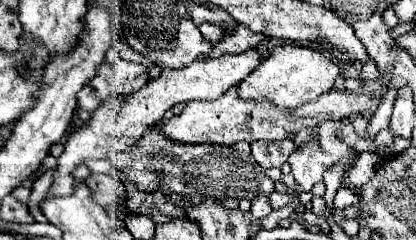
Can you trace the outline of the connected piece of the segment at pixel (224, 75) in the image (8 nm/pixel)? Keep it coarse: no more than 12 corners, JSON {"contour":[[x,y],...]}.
{"contour":[[257,50],[163,68],[111,98],[65,142],[51,194],[85,158],[127,150],[175,104],[213,100],[257,68]]}

